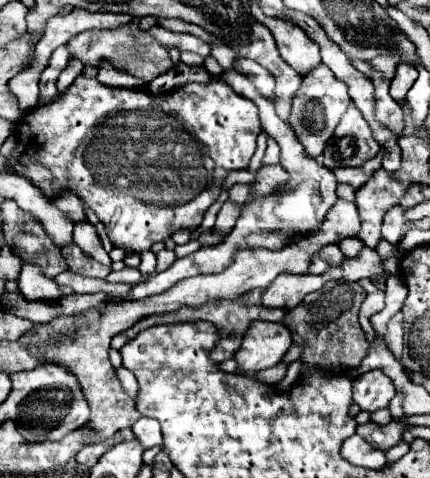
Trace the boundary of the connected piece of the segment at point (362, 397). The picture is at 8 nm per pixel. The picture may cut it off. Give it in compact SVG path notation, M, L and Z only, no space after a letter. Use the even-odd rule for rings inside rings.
M371 370L353 380L353 400L361 406L361 410L375 412L379 408L387 408L391 398L395 396L395 386L383 370Z

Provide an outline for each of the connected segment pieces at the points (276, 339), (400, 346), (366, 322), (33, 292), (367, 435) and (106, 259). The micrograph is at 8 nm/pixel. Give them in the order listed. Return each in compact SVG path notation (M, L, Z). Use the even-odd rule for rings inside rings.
M253 322L235 352L235 360L245 372L265 370L275 366L291 346L291 330L283 322Z
M397 312L389 324L387 324L387 344L397 362L403 362L403 350L405 350L405 340L403 340L403 314Z
M363 278L358 282L366 293L365 300L361 305L359 312L359 323L361 324L370 345L373 345L375 332L369 319L373 314L376 314L385 307L385 292L381 291L369 279Z
M21 260L21 272L17 282L17 290L27 300L41 300L41 298L61 298L67 296L61 286L43 274L39 264L33 260Z
M393 420L391 424L387 426L379 426L375 422L369 422L369 424L361 424L357 426L357 434L361 438L365 438L369 444L377 446L379 450L389 450L391 446L395 446L399 440L401 440L401 434L411 428L407 424L401 424L399 420Z
M81 220L75 224L75 230L73 230L73 238L75 243L81 246L81 250L93 258L97 258L97 261L101 262L107 267L111 267L112 260L109 254L104 250L97 232L95 232L95 226L87 220Z

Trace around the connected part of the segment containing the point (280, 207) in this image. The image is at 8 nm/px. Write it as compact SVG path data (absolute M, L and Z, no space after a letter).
M225 70L219 78L225 80L241 96L249 98L251 102L257 104L259 118L261 118L261 128L269 136L273 136L277 140L277 144L281 146L281 166L291 174L291 182L287 184L287 188L279 196L265 196L265 198L255 198L253 202L249 202L243 208L235 228L231 230L231 234L223 242L219 242L215 246L199 248L197 252L193 252L185 258L177 258L177 262L173 262L173 266L169 266L167 270L151 274L143 282L135 284L131 288L131 292L127 296L123 296L121 300L133 300L133 298L141 300L141 298L147 298L151 294L161 294L161 290L151 292L151 288L167 288L169 290L177 282L181 282L185 278L191 278L191 276L219 274L235 260L235 254L239 250L257 250L257 248L271 250L271 248L277 248L279 244L285 244L295 234L305 234L305 232L311 232L311 230L319 228L321 222L325 220L327 212L333 208L333 204L339 198L337 196L337 178L335 178L335 174L331 170L327 170L325 166L319 166L313 158L309 158L305 154L305 150L303 150L301 142L295 138L293 130L275 114L273 102L269 98L265 98L263 94L259 94L257 88L253 86L253 82L237 70Z

